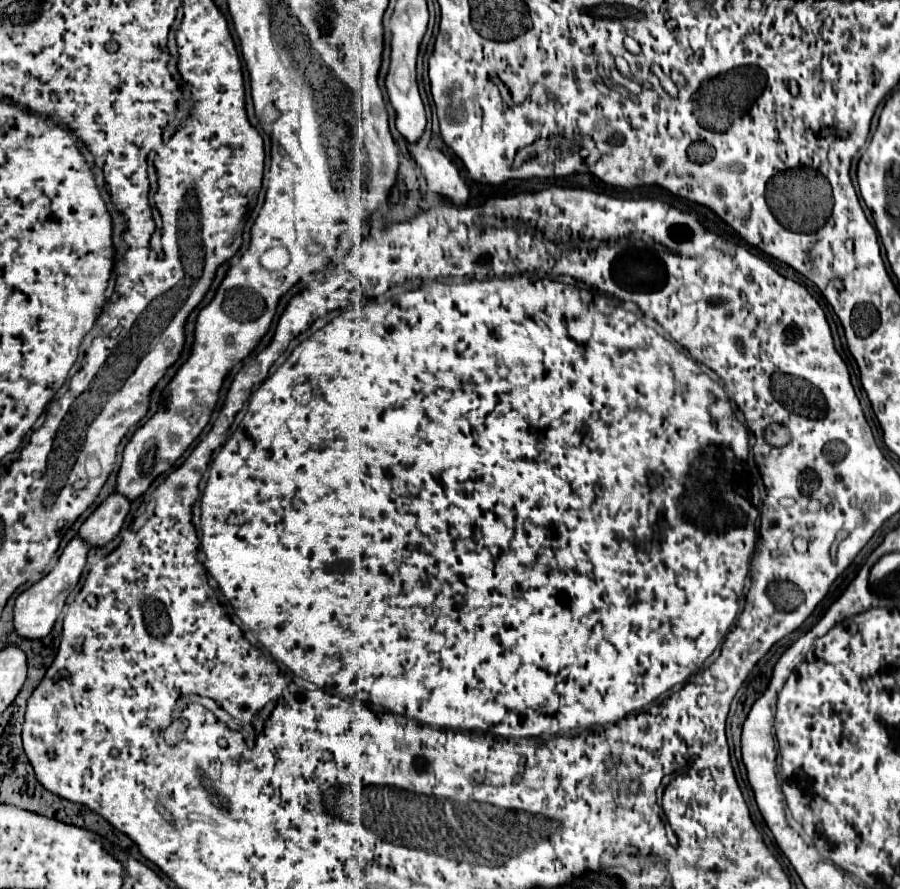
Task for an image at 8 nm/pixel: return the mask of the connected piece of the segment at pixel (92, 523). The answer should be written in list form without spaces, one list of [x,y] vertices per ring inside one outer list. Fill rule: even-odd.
[[[113,491],[111,495],[107,495],[107,499],[87,517],[87,521],[83,521],[79,535],[89,541],[91,545],[105,545],[107,541],[111,541],[121,525],[125,515],[129,513],[129,499],[117,491]]]

